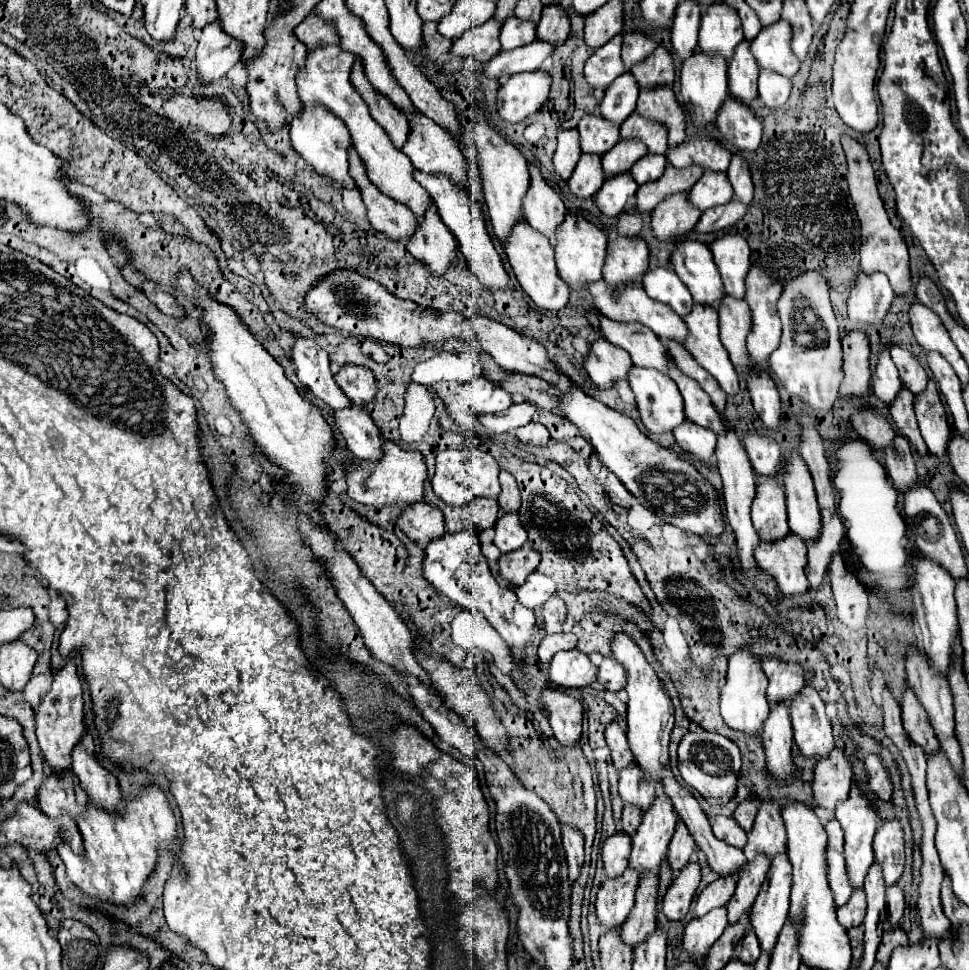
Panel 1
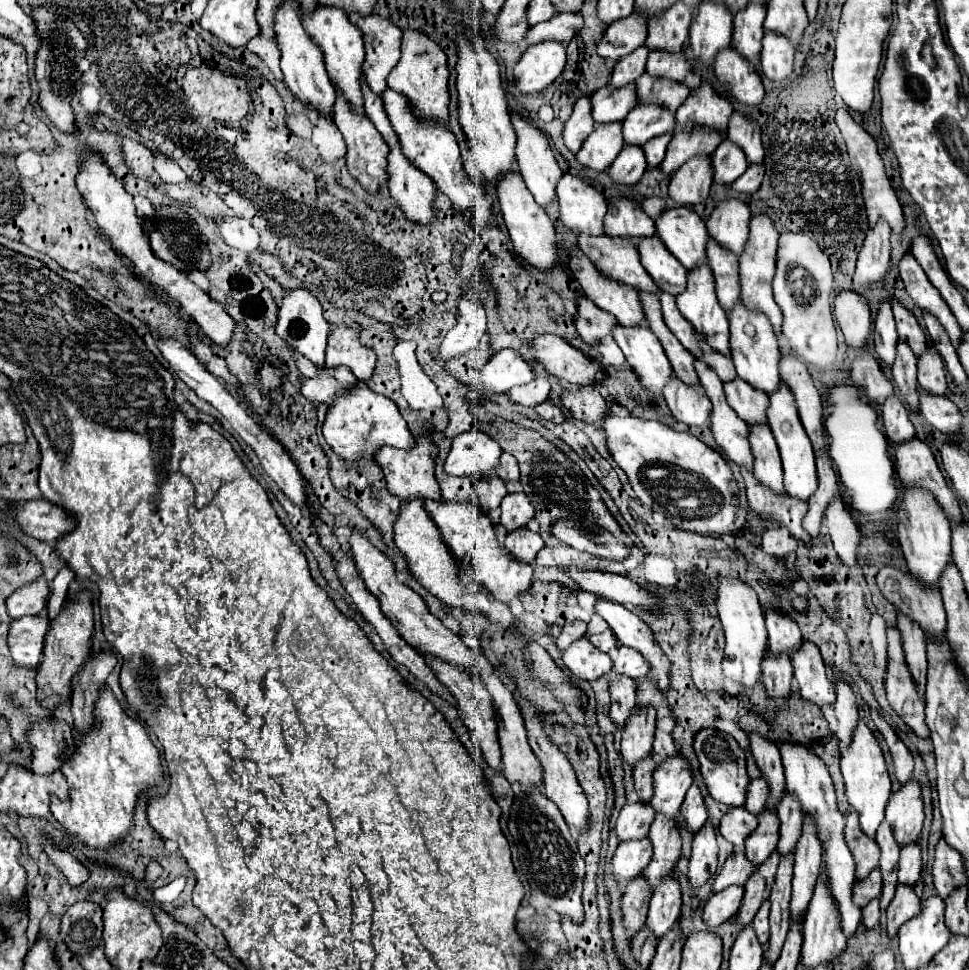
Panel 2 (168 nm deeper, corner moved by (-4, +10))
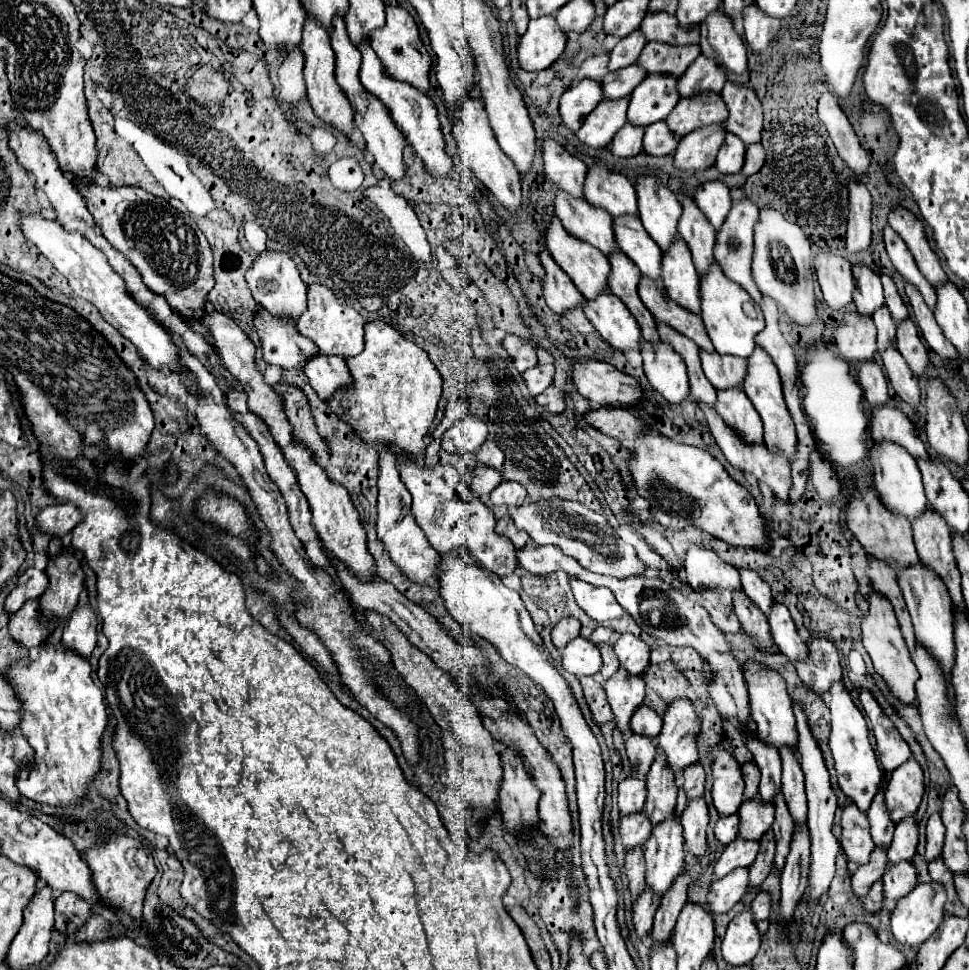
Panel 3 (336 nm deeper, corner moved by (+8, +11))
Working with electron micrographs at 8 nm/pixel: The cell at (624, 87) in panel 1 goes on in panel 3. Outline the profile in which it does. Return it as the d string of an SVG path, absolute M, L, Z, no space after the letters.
M636 29L636 33L626 35L626 39L622 39L612 51L610 51L610 63L608 69L616 71L622 67L628 67L632 63L638 61L638 53L644 49L646 45L646 37L640 33L640 29Z

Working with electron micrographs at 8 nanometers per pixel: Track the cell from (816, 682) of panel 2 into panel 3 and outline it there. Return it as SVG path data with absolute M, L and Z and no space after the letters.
M776 601L772 603L768 613L768 623L770 623L770 633L774 637L774 643L792 663L806 657L806 643L796 633L794 621L782 603Z

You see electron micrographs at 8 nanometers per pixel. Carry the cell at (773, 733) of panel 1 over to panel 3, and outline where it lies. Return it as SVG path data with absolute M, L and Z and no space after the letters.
M742 589L734 591L734 613L736 613L736 617L742 625L742 631L746 635L750 635L764 651L772 649L768 619L762 615L758 605L754 605L750 601L750 597L746 597L746 593Z

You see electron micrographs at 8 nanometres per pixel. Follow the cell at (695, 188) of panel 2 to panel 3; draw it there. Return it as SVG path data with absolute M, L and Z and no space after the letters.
M706 125L688 133L676 153L674 163L680 171L700 171L714 165L718 149L726 137L726 125Z

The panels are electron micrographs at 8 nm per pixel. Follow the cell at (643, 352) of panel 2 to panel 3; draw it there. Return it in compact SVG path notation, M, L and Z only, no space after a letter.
M604 291L594 299L584 299L582 309L594 329L618 351L624 349L638 349L640 347L640 329L632 313L622 305L622 301Z

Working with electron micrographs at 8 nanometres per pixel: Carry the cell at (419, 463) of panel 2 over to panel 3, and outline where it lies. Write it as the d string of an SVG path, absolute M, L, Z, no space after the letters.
M370 321L364 325L364 331L364 351L356 357L344 359L352 377L352 387L334 393L328 399L328 405L364 443L390 443L396 451L422 461L426 449L424 437L434 421L442 393L442 377L428 359L426 351L404 339L392 325L384 321Z

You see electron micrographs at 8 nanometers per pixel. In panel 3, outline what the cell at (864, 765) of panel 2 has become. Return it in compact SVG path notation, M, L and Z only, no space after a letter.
M836 681L830 685L828 691L828 707L832 713L832 731L830 731L830 749L834 755L834 765L838 771L838 783L846 797L850 797L862 811L868 811L878 785L882 781L876 753L872 749L866 719L862 717L860 709L854 705L850 691L846 689L844 681Z

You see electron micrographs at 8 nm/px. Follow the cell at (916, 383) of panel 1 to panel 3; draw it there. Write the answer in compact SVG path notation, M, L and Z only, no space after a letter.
M882 275L882 285L884 285L884 297L886 297L886 305L894 317L894 321L904 321L908 317L908 307L904 305L902 297L898 295L898 289L894 285L894 281L888 275Z

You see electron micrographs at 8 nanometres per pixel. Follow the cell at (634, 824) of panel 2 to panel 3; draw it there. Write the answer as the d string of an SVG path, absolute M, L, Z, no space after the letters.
M632 771L618 785L618 809L620 809L620 815L630 815L630 813L642 811L644 801L646 801L646 781L640 779L636 775L636 771Z

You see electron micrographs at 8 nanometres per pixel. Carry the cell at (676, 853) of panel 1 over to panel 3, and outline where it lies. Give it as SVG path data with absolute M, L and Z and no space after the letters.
M700 761L688 765L682 771L682 787L686 789L686 795L690 799L694 799L698 795L704 795L704 785L706 785L706 771L704 771Z

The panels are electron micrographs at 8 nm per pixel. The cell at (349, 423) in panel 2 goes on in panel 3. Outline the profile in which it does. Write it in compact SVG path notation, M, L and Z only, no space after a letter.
M316 353L304 365L304 373L310 385L318 391L320 399L328 401L332 391L338 391L344 385L350 385L350 377L346 373L346 363L338 355Z

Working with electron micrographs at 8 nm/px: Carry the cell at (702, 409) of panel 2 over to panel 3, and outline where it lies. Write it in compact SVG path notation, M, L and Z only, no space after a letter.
M640 339L644 373L650 385L664 395L668 403L680 403L688 397L688 373L682 357L664 341L650 343Z

